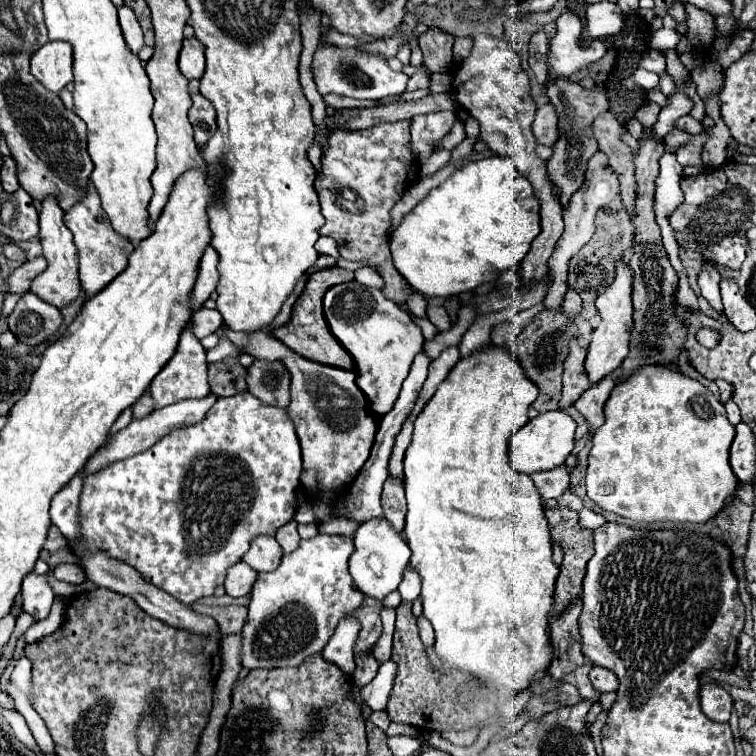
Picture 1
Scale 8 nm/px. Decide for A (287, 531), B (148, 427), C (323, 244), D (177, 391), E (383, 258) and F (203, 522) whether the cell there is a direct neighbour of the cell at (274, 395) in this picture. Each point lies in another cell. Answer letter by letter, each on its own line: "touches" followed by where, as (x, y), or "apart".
A: apart
B: apart
C: apart
D: apart
E: apart
F: touches (263, 402)

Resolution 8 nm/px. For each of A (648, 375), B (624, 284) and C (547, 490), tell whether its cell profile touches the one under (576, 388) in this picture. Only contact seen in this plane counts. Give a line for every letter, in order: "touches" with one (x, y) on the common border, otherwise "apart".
A: apart
B: touches (585, 367)
C: apart

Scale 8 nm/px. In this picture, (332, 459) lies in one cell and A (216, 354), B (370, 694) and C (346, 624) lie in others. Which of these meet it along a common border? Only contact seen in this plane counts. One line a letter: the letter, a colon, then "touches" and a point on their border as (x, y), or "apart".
A: touches (232, 341)
B: apart
C: apart

